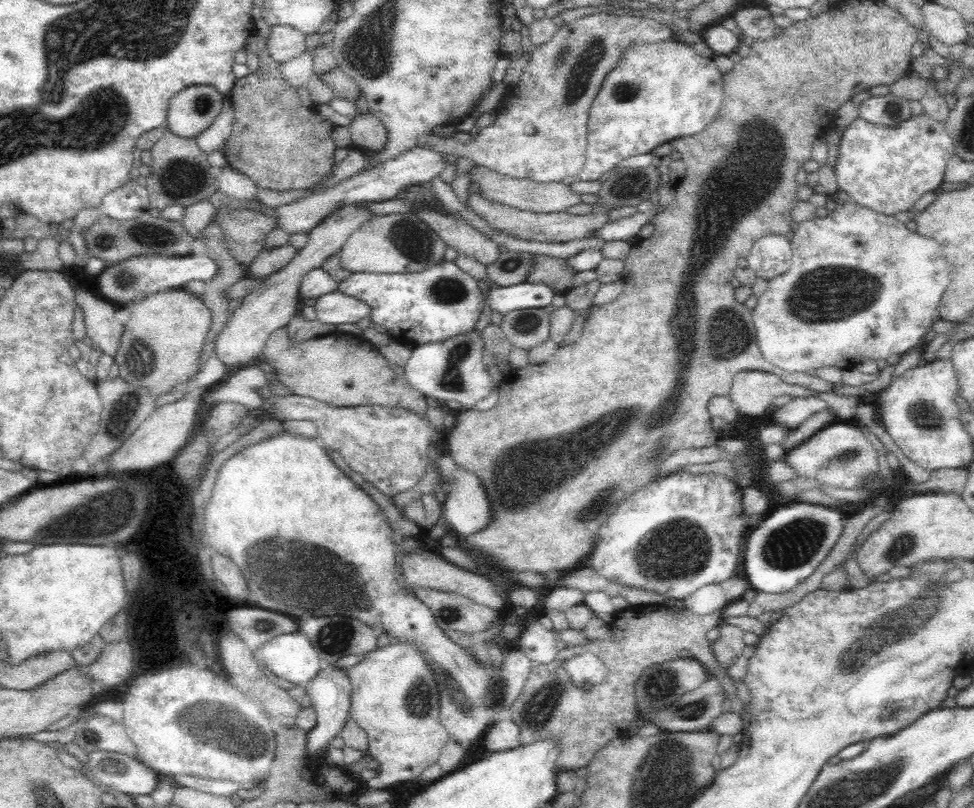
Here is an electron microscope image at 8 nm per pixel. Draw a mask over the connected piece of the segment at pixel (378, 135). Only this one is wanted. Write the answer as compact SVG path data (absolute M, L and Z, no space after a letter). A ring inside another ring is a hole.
M359 112L349 124L353 144L378 152L387 145L387 132L379 118L372 113Z

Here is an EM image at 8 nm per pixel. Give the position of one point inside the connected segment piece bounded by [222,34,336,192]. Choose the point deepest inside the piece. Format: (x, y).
(280, 144)

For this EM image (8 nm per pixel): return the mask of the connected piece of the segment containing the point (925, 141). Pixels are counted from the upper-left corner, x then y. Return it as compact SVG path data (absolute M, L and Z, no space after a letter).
M912 115L897 125L870 123L860 117L856 118L842 133L838 156L833 171L836 177L838 192L846 192L848 199L860 206L871 208L874 212L893 216L907 211L914 206L925 192L936 191L945 181L945 168L948 160L955 154L955 144L946 132L945 123L932 117Z

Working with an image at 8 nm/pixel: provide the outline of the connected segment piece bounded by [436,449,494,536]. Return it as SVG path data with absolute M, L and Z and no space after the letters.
M445 449L442 451L442 456L438 458L436 466L442 480L448 482L452 488L447 494L446 501L442 504L443 517L450 524L452 530L466 536L482 530L490 521L494 521L490 500L486 498L486 492L476 475L460 469L454 463L451 454L447 453Z

